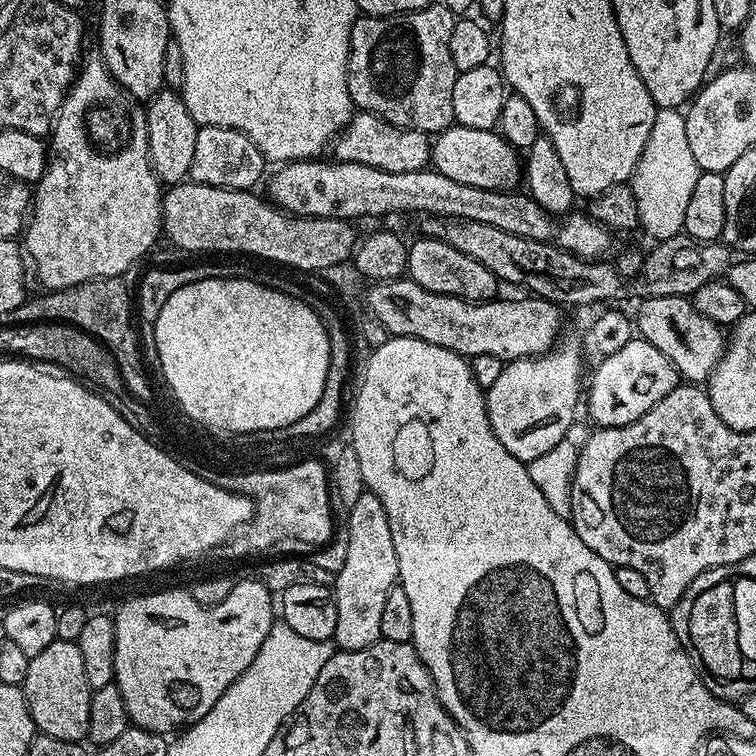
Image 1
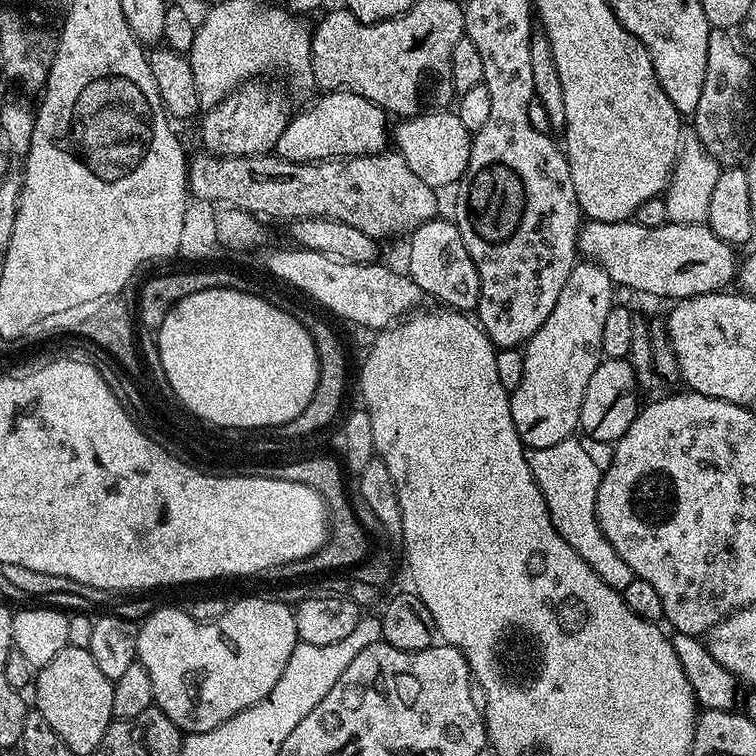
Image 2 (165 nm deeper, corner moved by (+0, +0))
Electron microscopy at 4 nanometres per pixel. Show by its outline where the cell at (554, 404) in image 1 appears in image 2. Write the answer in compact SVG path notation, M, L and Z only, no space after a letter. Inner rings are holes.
M576 263L550 318L523 345L522 378L510 393L510 418L514 418L514 430L518 430L525 449L554 446L577 431L586 382L602 359L602 326L613 307L613 289L610 274L598 264Z

